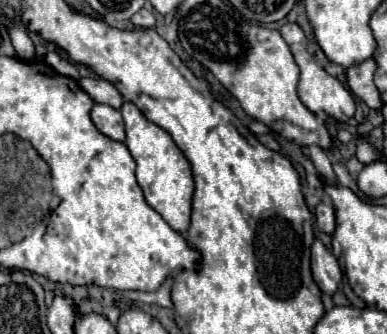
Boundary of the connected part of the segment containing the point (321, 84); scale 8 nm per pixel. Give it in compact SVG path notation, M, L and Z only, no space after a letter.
M284 24L280 28L280 34L282 38L286 40L286 44L290 46L292 50L292 56L300 68L300 82L298 82L298 98L302 100L302 104L312 110L314 114L326 114L326 116L332 116L340 122L346 122L354 116L354 110L356 110L356 104L354 104L354 98L352 94L342 86L340 80L332 78L322 66L318 66L310 54L306 52L306 36L302 32L302 28L298 24Z

